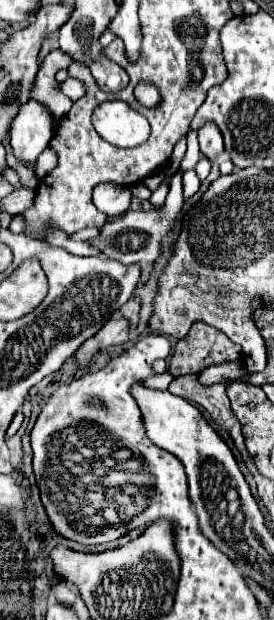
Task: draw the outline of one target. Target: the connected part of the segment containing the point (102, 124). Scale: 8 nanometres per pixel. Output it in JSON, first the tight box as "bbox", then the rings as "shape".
{"bbox":[93,101,149,147],"shape":[[[105,101],[95,107],[93,123],[97,133],[117,147],[133,147],[149,137],[149,123],[123,101]]]}

